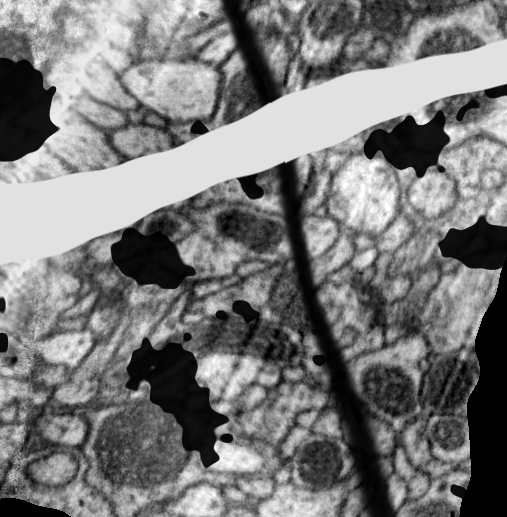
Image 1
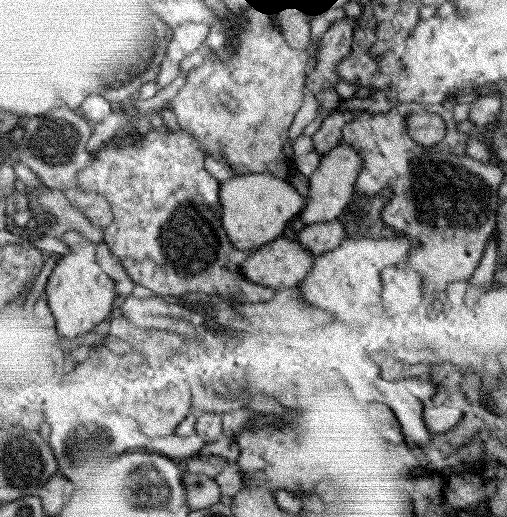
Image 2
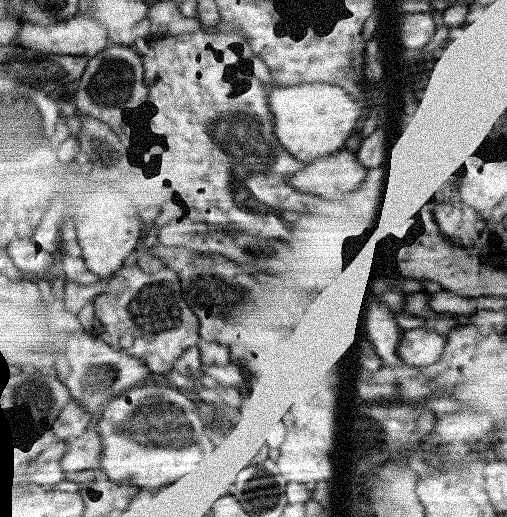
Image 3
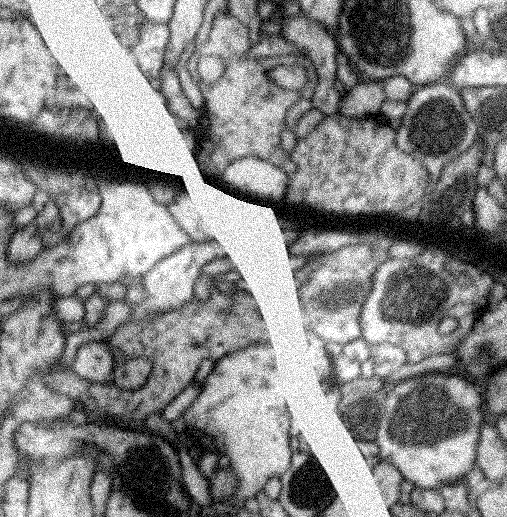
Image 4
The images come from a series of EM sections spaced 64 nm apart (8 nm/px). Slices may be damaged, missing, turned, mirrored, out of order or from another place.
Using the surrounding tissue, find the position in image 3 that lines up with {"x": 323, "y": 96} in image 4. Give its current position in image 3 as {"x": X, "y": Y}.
{"x": 206, "y": 12}

